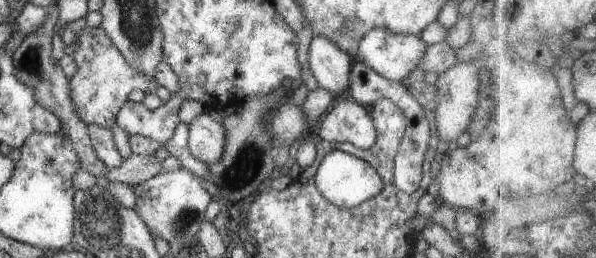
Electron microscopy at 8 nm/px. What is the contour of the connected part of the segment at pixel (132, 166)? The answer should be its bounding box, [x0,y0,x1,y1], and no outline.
[105,153,162,186]

